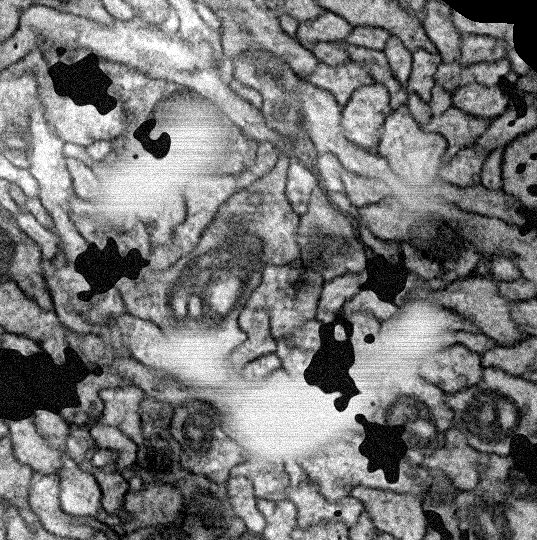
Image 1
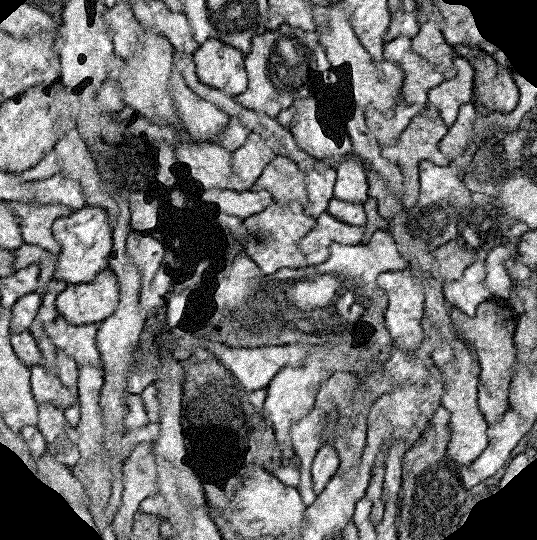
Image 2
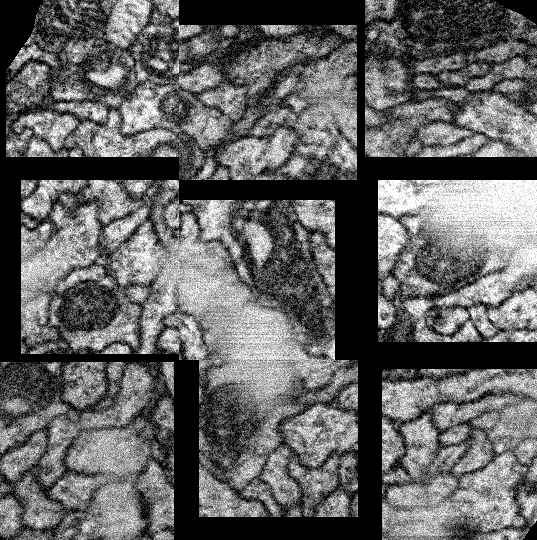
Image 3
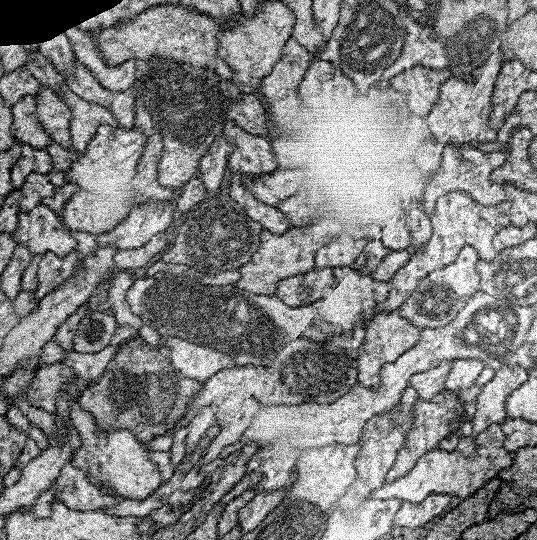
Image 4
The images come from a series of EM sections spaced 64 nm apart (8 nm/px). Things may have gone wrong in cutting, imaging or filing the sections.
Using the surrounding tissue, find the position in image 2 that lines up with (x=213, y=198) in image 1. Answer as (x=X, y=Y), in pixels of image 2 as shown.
(x=251, y=359)

